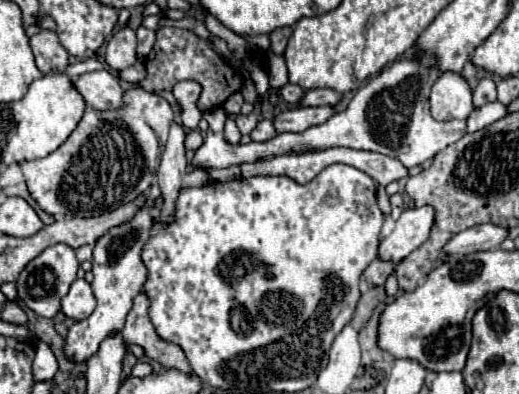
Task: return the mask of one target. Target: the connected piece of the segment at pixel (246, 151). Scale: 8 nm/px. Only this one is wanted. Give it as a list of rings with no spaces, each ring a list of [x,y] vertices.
[[[423,57],[421,61],[403,59],[385,67],[379,75],[375,75],[365,87],[357,91],[357,95],[349,101],[347,109],[337,111],[323,125],[309,127],[303,133],[285,133],[277,135],[265,143],[241,143],[229,145],[223,136],[225,120],[219,120],[219,115],[226,117],[222,107],[203,113],[209,117],[209,133],[205,135],[203,145],[197,149],[193,157],[193,165],[197,167],[231,167],[235,163],[253,163],[259,159],[271,159],[283,153],[305,153],[309,149],[329,149],[329,147],[351,147],[383,153],[389,157],[397,157],[405,167],[421,165],[433,159],[447,145],[457,143],[465,135],[467,119],[451,119],[451,121],[435,121],[429,113],[429,93],[427,87],[435,83],[439,77],[433,71],[433,57]]]

